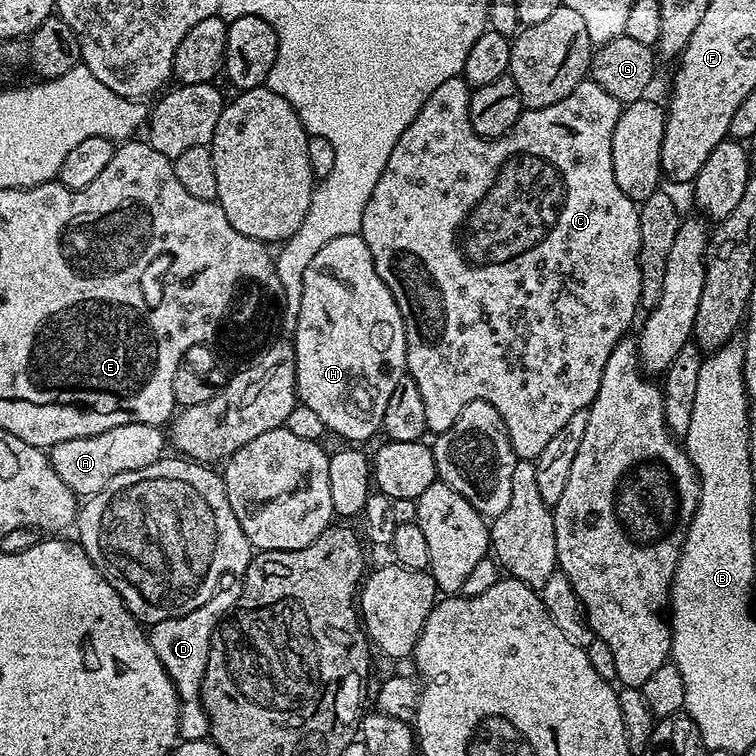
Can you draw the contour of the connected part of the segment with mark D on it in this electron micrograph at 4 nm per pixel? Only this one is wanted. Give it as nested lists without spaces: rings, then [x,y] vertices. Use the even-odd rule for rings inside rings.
[[[225,579],[215,594],[206,598],[202,606],[198,606],[198,610],[190,610],[190,614],[182,614],[178,618],[166,618],[147,629],[150,646],[154,646],[154,654],[158,654],[158,662],[162,662],[178,694],[178,730],[181,741],[198,742],[209,739],[210,720],[200,698],[202,678],[206,674],[206,658],[210,658],[210,642],[216,627],[240,601],[240,586],[239,579]]]

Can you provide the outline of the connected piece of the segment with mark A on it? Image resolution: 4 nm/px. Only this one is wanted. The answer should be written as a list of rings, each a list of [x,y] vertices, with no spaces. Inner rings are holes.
[[[127,424],[114,426],[110,430],[102,430],[102,434],[94,434],[86,438],[70,438],[68,442],[58,442],[50,450],[50,459],[54,466],[54,474],[70,486],[77,497],[87,498],[98,494],[118,474],[126,474],[130,470],[142,470],[142,466],[150,466],[158,462],[164,455],[166,436],[155,424]]]

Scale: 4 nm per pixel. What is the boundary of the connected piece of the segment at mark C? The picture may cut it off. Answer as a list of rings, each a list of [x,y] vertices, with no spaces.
[[[458,75],[454,78],[446,78],[446,82],[442,82],[442,86],[438,86],[438,90],[434,90],[434,94],[430,94],[430,98],[426,98],[422,110],[418,110],[418,114],[414,118],[414,122],[410,122],[410,126],[406,126],[402,138],[398,138],[398,146],[394,146],[394,150],[390,150],[390,162],[386,162],[386,170],[382,170],[382,174],[378,178],[378,186],[374,186],[374,194],[370,194],[370,202],[366,202],[366,210],[362,214],[362,226],[359,235],[363,236],[366,246],[370,250],[370,258],[374,258],[374,270],[378,270],[378,278],[382,278],[382,282],[386,282],[390,294],[394,294],[394,302],[398,302],[398,310],[402,314],[402,322],[406,330],[406,372],[418,386],[418,394],[422,394],[422,406],[426,408],[428,432],[439,434],[450,430],[450,426],[454,426],[458,414],[463,408],[470,406],[470,402],[478,402],[479,400],[490,402],[490,406],[494,406],[494,410],[498,410],[498,414],[502,414],[502,422],[506,426],[508,437],[517,457],[521,460],[534,462],[542,454],[542,449],[549,444],[550,438],[554,438],[554,434],[558,434],[558,430],[562,430],[562,426],[566,426],[566,422],[570,422],[570,417],[575,412],[583,412],[592,405],[598,394],[598,386],[602,386],[602,370],[606,370],[606,358],[610,358],[610,350],[614,350],[614,346],[618,346],[618,342],[629,335],[628,327],[631,326],[636,312],[641,311],[640,209],[637,201],[626,198],[626,194],[622,194],[622,190],[618,190],[618,182],[614,182],[614,162],[610,158],[610,142],[614,138],[614,126],[620,117],[622,105],[619,100],[614,98],[614,94],[606,94],[606,90],[602,90],[602,86],[598,86],[598,82],[586,78],[582,82],[578,82],[574,91],[566,98],[562,98],[562,102],[554,102],[554,106],[546,106],[545,108],[527,109],[521,112],[512,131],[496,140],[483,140],[470,126],[470,118],[468,117],[469,95],[468,84],[463,75]]]

